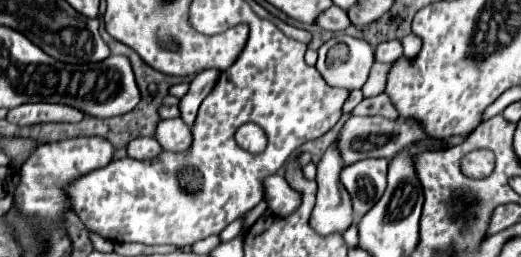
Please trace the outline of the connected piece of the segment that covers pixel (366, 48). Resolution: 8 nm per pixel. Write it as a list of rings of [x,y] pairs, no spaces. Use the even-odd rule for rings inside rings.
[[[338,36],[338,38],[332,38],[332,40],[328,40],[326,44],[320,46],[316,68],[318,68],[318,72],[322,74],[322,78],[326,80],[328,86],[356,90],[356,88],[364,86],[372,64],[374,64],[374,50],[372,50],[372,46],[368,42],[364,42],[360,38],[352,38],[352,36]],[[338,42],[348,44],[350,58],[344,64],[330,66],[326,62],[326,54]]]

